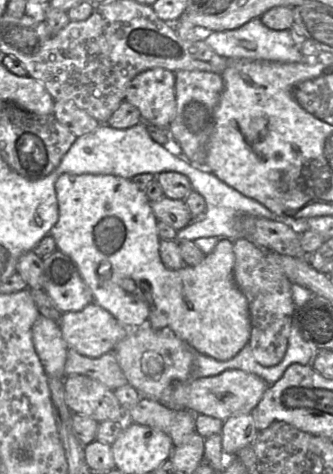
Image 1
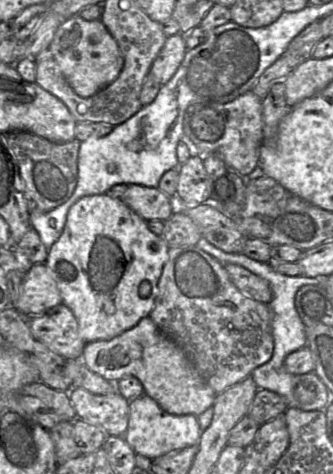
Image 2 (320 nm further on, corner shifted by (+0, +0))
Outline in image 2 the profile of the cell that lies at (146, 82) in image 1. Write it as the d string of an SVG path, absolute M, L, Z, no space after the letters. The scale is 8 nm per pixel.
M181 32L167 37L164 46L150 68L151 75L162 85L168 83L174 76L185 57L188 50L185 35Z

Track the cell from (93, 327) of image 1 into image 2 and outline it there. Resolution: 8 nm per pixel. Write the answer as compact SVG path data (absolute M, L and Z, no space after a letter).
M62 303L27 318L34 338L51 351L65 359L82 359L86 342L79 335L76 317L66 305Z

